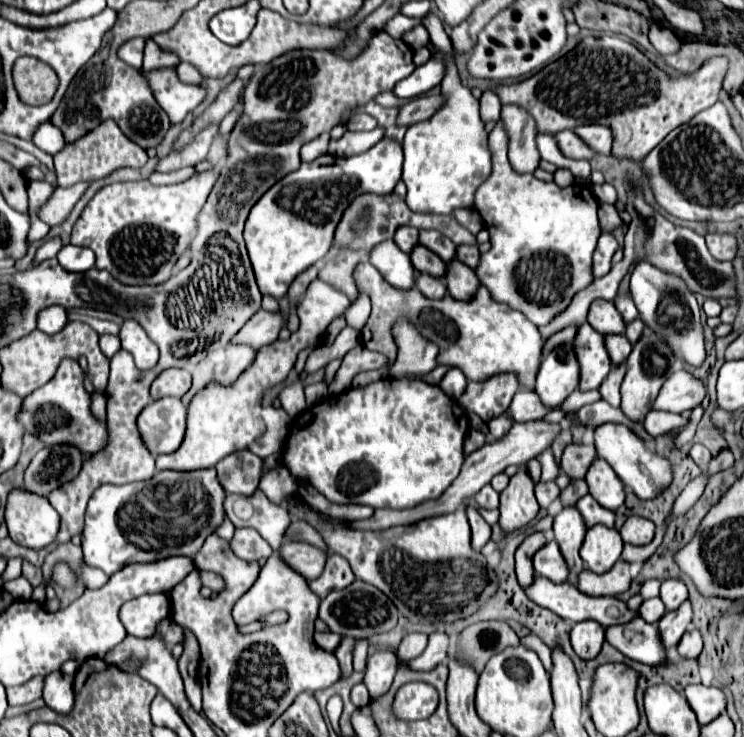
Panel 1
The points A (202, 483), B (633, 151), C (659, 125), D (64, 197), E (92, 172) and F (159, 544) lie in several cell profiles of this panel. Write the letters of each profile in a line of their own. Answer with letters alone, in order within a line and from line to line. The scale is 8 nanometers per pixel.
A F
B C
D
E

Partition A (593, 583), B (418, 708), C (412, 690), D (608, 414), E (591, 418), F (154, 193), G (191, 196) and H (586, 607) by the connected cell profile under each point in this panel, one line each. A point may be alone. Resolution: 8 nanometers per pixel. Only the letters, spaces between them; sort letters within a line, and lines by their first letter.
A
B C
D E
F G
H

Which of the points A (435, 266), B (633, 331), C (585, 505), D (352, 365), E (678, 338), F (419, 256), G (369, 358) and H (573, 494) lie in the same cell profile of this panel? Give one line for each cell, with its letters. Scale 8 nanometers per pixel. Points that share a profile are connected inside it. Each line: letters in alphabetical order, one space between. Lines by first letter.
A F
B
C
D G
E
H

